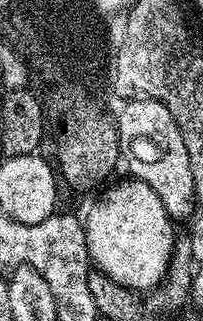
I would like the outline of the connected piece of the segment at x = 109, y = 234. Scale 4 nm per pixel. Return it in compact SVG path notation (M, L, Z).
M125 177L111 186L83 217L90 262L114 282L139 292L158 288L166 278L175 225L157 193L143 180Z

